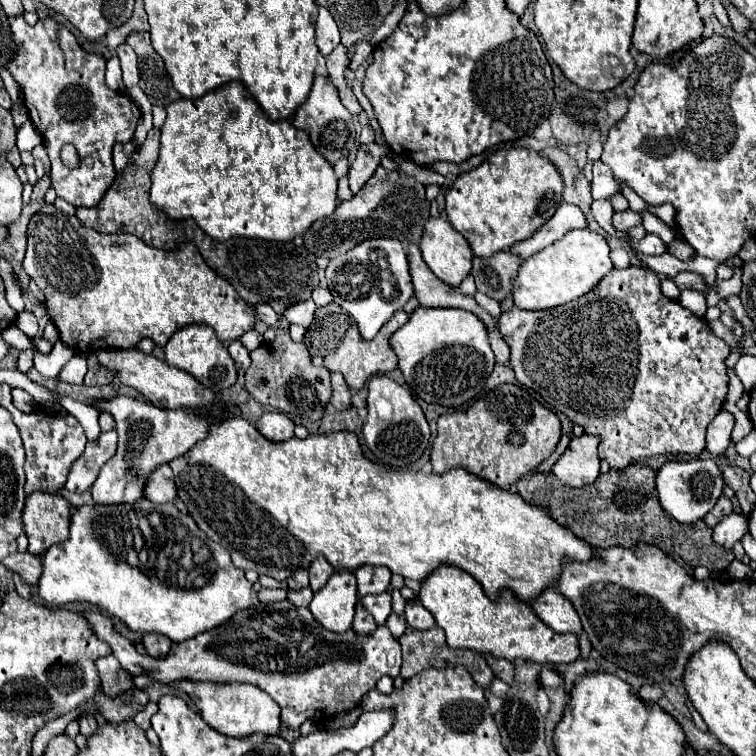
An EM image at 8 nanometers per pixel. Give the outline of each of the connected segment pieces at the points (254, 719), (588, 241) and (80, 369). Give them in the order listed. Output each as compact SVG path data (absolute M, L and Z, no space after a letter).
M177 680L169 684L175 690L187 692L193 704L199 708L203 720L215 728L217 732L231 738L245 738L251 734L275 736L279 734L279 704L261 688L253 684L229 682L229 684L213 684L213 682L193 682L193 680Z
M571 230L555 244L521 260L519 274L513 280L513 304L521 310L543 310L567 304L589 292L611 270L613 262L605 238L591 230Z
M73 356L59 372L59 380L61 382L69 382L69 384L83 384L83 376L87 372L87 362L79 356Z

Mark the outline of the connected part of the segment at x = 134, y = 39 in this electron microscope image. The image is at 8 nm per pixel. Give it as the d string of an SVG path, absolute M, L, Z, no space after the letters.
M131 32L127 36L127 44L135 50L135 54L139 58L139 72L141 72L139 86L145 94L149 94L147 98L151 100L151 94L171 92L171 100L167 100L167 104L179 100L181 96L175 92L175 88L171 84L171 78L169 78L169 74L163 66L161 56L151 46L149 32Z

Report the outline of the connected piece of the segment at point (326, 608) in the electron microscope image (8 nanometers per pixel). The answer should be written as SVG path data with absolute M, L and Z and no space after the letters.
M333 572L327 584L315 592L309 610L323 628L345 632L351 628L357 604L357 582L353 572Z

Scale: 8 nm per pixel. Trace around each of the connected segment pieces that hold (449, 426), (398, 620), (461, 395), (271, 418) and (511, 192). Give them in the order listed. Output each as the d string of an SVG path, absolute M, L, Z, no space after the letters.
M503 384L489 390L489 400L479 398L467 410L455 410L439 416L437 438L431 448L433 472L443 474L461 466L477 478L483 478L499 488L509 488L509 484L527 476L543 460L547 460L559 438L561 422L551 410L531 398L523 388Z
M395 612L389 616L387 626L389 626L389 630L391 630L391 634L393 634L395 638L399 638L399 636L407 630L407 622L405 622L405 618L399 616L399 614L395 614Z
M417 306L409 322L391 336L391 348L399 356L399 370L411 392L445 408L459 408L471 402L495 366L483 322L473 312L459 308Z
M281 412L263 414L257 422L257 430L271 442L283 442L283 440L293 438L295 436L293 428L295 428L295 424Z
M499 148L483 164L461 174L445 196L445 212L449 222L457 232L465 236L475 256L493 256L493 252L501 252L511 248L515 242L529 238L535 230L539 230L559 208L563 196L563 180L555 164L541 156L531 148Z

